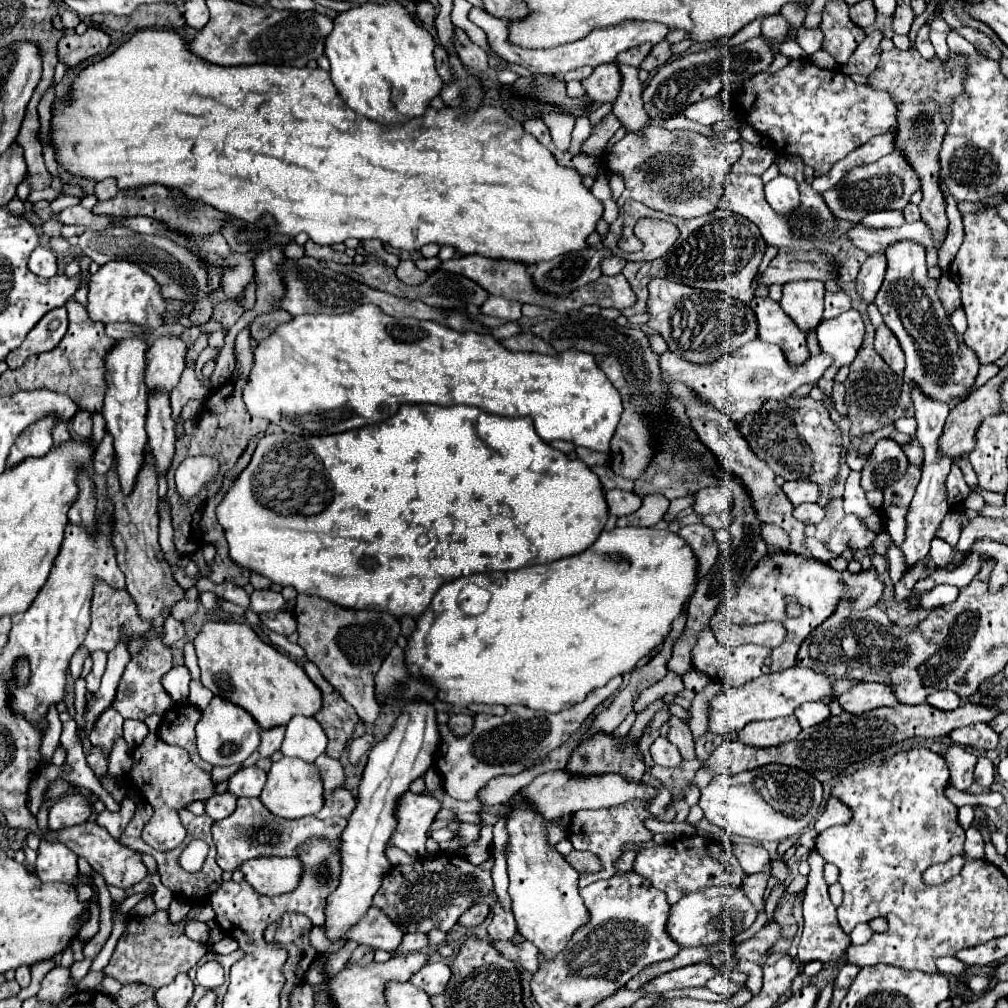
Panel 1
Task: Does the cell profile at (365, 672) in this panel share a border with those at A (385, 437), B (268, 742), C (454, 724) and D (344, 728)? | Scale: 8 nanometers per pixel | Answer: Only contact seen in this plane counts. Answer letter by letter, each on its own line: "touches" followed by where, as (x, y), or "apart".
A: touches (348, 608)
B: apart
C: apart
D: touches (335, 688)

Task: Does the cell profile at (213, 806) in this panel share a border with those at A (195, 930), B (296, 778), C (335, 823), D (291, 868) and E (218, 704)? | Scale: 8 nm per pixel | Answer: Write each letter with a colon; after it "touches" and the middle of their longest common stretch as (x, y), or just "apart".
A: apart
B: apart
C: touches (229, 814)
D: apart
E: apart

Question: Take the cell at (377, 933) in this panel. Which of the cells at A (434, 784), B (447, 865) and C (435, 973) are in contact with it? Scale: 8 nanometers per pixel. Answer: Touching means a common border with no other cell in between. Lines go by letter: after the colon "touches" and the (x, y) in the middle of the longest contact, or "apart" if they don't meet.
A: apart
B: touches (389, 918)
C: apart

